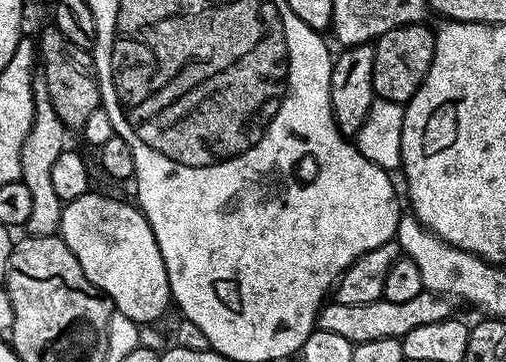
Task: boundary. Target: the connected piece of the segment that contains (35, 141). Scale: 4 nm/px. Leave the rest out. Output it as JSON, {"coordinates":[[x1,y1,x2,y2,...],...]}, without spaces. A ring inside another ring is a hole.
{"coordinates":[[44,77,33,80,33,124,27,133,27,141,23,141,21,154,22,183,27,185,31,193,31,217,27,217,24,230,30,235,55,235,61,229,62,201,55,193,51,182,51,169,58,159,59,153,67,150,65,143,67,128,59,121,59,113,55,113,55,105,51,105,51,93,47,93,47,81]]}

